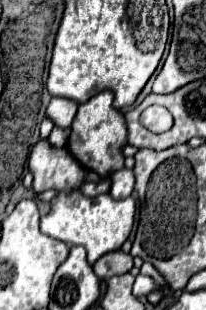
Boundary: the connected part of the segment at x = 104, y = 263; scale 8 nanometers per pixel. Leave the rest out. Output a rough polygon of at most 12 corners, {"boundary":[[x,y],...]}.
{"boundary":[[121,250],[101,256],[93,270],[105,280],[133,268],[133,256]]}

